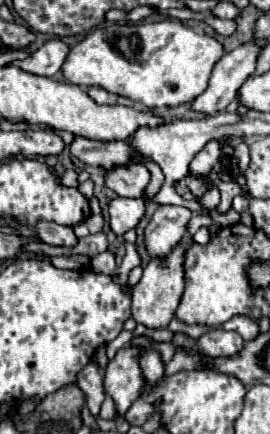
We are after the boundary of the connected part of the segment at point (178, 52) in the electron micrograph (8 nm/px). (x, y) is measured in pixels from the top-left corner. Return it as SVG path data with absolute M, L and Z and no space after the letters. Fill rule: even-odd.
M162 19L162 21L140 21L134 25L122 23L102 23L84 39L74 43L64 59L64 67L60 69L64 79L74 85L84 87L102 87L110 93L128 97L132 101L144 103L148 109L154 107L176 107L180 103L190 103L208 87L208 77L212 73L214 63L224 55L224 47L204 33L196 33L184 23L176 19Z

